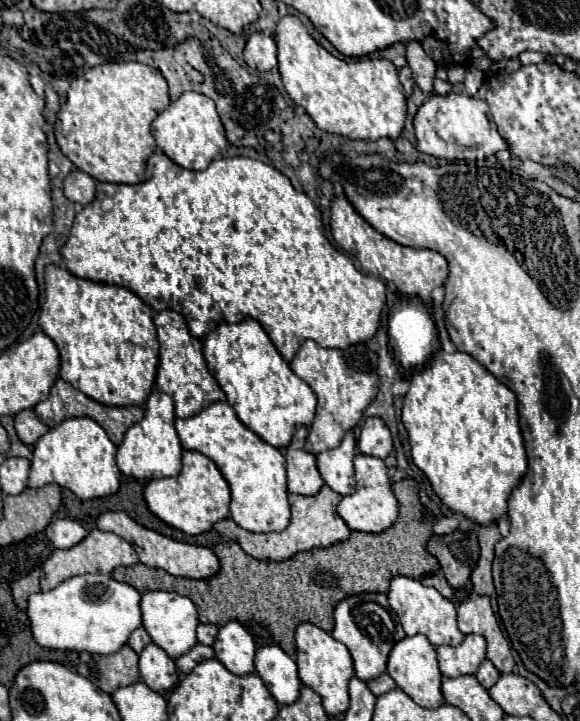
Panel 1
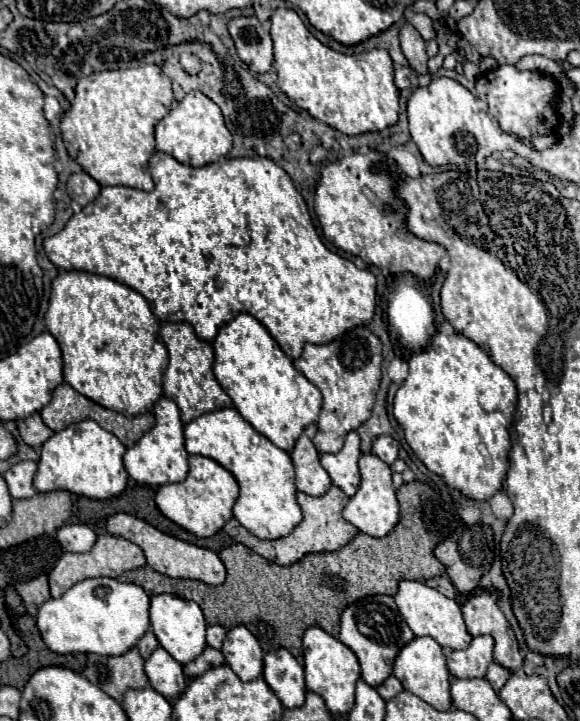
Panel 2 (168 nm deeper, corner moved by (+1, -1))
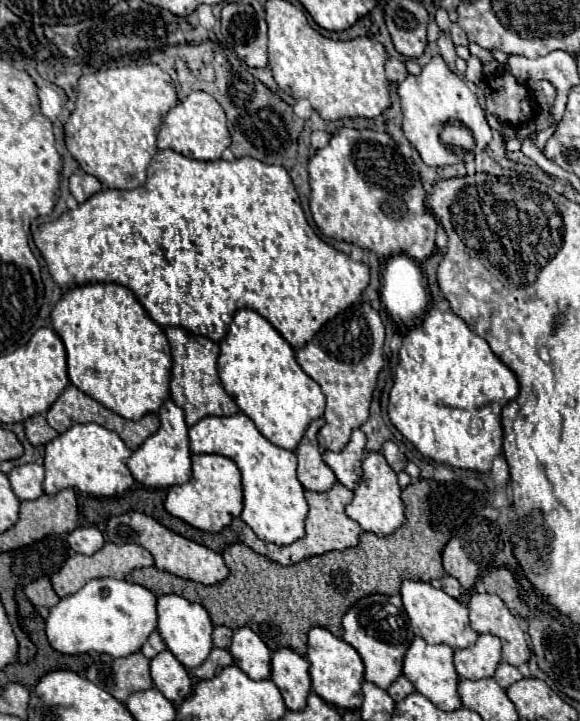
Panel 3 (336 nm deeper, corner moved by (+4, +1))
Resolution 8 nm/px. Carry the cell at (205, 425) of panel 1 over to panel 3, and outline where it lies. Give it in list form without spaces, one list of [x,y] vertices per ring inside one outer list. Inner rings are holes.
[[[237,412],[233,416],[205,416],[201,422],[197,422],[195,426],[189,428],[189,444],[191,444],[193,454],[221,454],[221,456],[231,458],[239,466],[241,478],[243,478],[241,520],[257,534],[259,540],[273,542],[273,544],[291,544],[305,534],[303,520],[305,520],[309,508],[307,508],[307,502],[303,498],[303,486],[297,480],[297,458],[293,452],[271,444],[255,428],[251,418],[247,418],[243,412]]]

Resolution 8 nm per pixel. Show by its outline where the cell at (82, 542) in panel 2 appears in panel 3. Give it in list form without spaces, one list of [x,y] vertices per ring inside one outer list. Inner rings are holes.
[[[85,526],[85,528],[75,528],[73,532],[69,532],[67,542],[75,552],[93,554],[103,546],[105,540],[103,540],[103,534],[97,528]]]

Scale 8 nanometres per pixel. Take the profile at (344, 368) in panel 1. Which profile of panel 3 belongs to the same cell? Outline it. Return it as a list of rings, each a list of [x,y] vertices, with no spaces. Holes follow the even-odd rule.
[[[365,302],[353,306],[351,310],[345,310],[343,314],[339,314],[335,320],[327,322],[317,334],[315,338],[305,344],[303,348],[299,348],[295,352],[297,364],[321,386],[325,398],[327,398],[327,406],[325,406],[325,426],[319,432],[319,446],[323,450],[331,450],[331,452],[341,452],[345,448],[345,444],[349,442],[351,430],[359,428],[363,422],[367,422],[369,418],[369,404],[371,404],[371,396],[377,384],[377,376],[379,370],[383,368],[383,340],[385,340],[385,328],[383,322],[379,318],[379,314]]]

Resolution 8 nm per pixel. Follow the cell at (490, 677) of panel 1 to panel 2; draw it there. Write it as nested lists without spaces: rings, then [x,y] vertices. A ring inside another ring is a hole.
[[[492,662],[490,668],[488,668],[488,674],[486,674],[486,680],[492,684],[492,688],[494,688],[496,692],[500,692],[502,686],[506,684],[506,680],[510,678],[510,674],[512,674],[512,672],[510,672],[508,668],[500,666],[498,662]]]

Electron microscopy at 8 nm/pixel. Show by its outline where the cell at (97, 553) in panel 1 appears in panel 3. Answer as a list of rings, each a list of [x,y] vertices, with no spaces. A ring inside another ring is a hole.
[[[103,544],[101,550],[97,550],[91,556],[85,554],[71,554],[67,558],[67,562],[63,564],[63,568],[51,576],[51,584],[53,590],[57,592],[59,598],[65,598],[73,592],[77,592],[85,582],[93,580],[93,578],[105,578],[105,576],[113,576],[113,578],[125,578],[131,570],[135,568],[147,568],[153,566],[153,556],[139,544]]]

